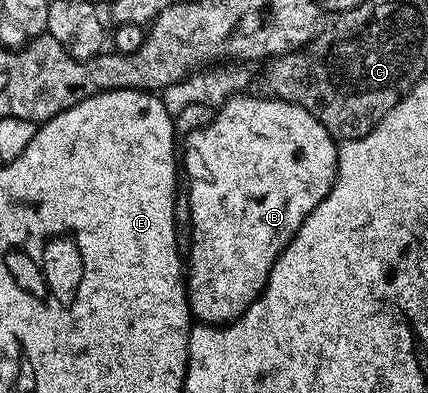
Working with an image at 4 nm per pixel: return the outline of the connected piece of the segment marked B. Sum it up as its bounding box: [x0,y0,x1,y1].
[180,95,339,325]

